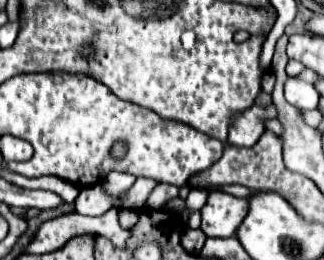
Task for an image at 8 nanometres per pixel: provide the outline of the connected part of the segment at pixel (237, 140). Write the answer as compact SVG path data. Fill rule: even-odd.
M253 104L245 112L239 112L233 117L228 129L228 144L233 146L245 146L251 148L257 144L261 134L265 132L265 122L277 118L277 108L275 104L269 106L259 106Z

